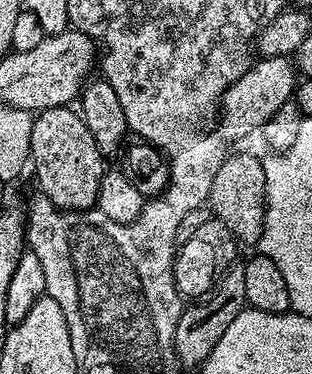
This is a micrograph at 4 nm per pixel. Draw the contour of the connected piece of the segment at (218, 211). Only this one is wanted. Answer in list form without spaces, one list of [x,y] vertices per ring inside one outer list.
[[[230,153],[219,164],[215,180],[211,183],[211,192],[207,206],[212,217],[231,232],[231,236],[242,247],[256,247],[263,236],[265,223],[265,200],[269,196],[269,181],[265,175],[265,163],[253,154]]]

